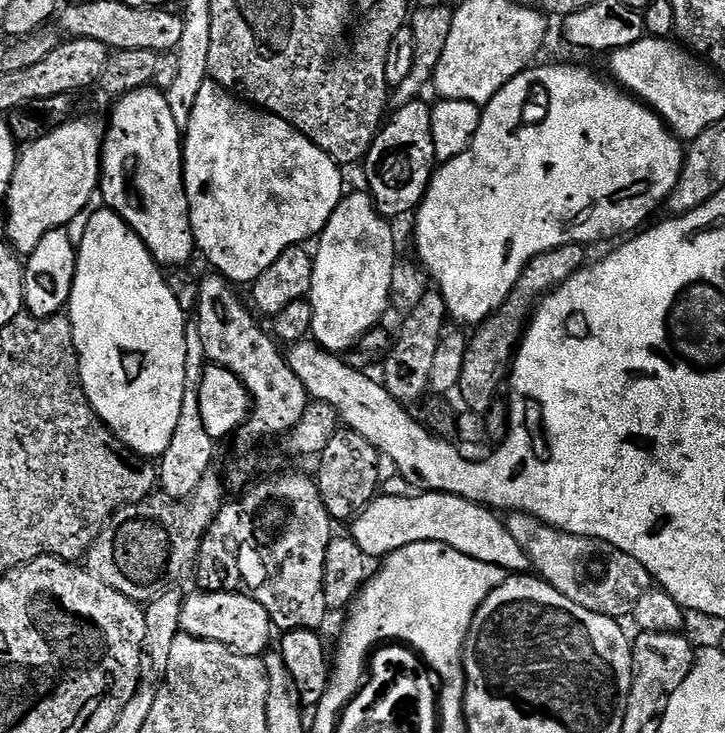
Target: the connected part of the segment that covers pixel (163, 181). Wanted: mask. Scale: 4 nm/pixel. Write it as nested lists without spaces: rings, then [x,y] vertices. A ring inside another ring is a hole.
[[[156,86],[147,88],[139,88],[130,94],[119,97],[115,101],[116,109],[112,112],[112,121],[109,122],[108,128],[106,124],[106,133],[102,138],[102,151],[100,154],[100,186],[99,190],[104,195],[104,202],[113,212],[117,212],[122,219],[126,221],[136,233],[140,235],[140,240],[152,252],[152,256],[156,259],[157,264],[167,266],[184,266],[189,263],[187,261],[193,255],[197,255],[196,236],[192,233],[192,219],[190,218],[190,210],[188,209],[188,195],[184,189],[184,146],[182,143],[182,126],[174,118],[174,110],[170,108],[170,102],[167,95],[163,91],[160,92]]]

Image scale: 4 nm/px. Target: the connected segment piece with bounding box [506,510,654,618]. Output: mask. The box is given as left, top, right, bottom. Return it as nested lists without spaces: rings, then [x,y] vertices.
[[[516,510],[509,516],[512,517],[507,517],[506,520],[508,530],[529,556],[531,565],[540,579],[557,588],[562,594],[566,594],[566,598],[570,598],[575,604],[586,610],[613,618],[627,617],[638,602],[638,598],[642,598],[642,594],[646,594],[649,588],[653,587],[654,578],[644,569],[642,562],[618,550],[610,542],[561,532],[559,528],[552,528],[549,524],[542,523],[537,516],[529,516],[526,512]]]

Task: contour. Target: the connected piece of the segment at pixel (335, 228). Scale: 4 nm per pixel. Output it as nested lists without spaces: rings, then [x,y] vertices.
[[[361,190],[345,195],[340,205],[334,210],[330,222],[318,237],[320,249],[315,249],[314,278],[310,303],[313,310],[311,335],[315,343],[329,352],[337,354],[347,353],[355,348],[356,341],[377,327],[384,316],[384,311],[390,308],[390,301],[394,296],[394,281],[396,272],[396,236],[392,233],[389,221],[376,208],[376,201],[367,191]]]

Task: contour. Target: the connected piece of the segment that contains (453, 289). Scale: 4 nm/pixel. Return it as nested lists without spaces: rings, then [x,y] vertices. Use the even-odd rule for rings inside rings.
[[[544,64],[541,68],[536,67],[529,66],[518,73],[482,108],[479,130],[472,140],[472,145],[462,154],[458,154],[458,158],[445,160],[437,167],[432,173],[432,181],[428,183],[428,192],[414,213],[416,252],[420,255],[425,270],[436,279],[435,285],[445,298],[447,315],[452,320],[461,320],[464,324],[472,324],[471,326],[478,326],[490,313],[498,311],[504,305],[518,278],[538,254],[567,244],[593,246],[592,244],[598,243],[599,240],[612,240],[615,236],[624,238],[643,229],[653,219],[651,216],[662,208],[672,195],[678,178],[684,173],[685,145],[660,119],[660,115],[653,112],[647,104],[633,98],[615,83],[607,84],[606,81],[599,80],[594,73],[587,72],[584,68],[571,68],[568,64]]]

